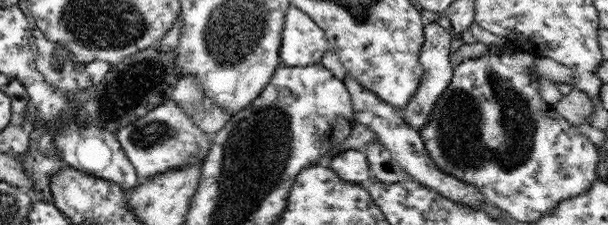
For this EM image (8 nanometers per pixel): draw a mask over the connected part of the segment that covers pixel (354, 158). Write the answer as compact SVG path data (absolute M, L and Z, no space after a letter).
M345 150L331 159L330 167L340 178L353 184L366 185L370 179L370 165L365 154Z

